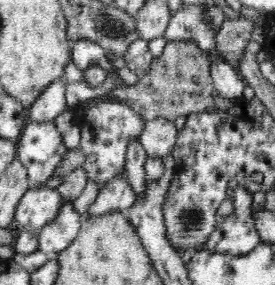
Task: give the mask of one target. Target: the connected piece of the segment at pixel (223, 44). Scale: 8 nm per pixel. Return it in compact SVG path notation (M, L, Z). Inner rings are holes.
M243 16L237 17L237 18L235 18L235 19L227 19L227 18L226 18L226 19L220 24L220 27L218 28L218 32L217 32L217 35L216 35L216 41L218 42L218 48L217 48L218 54L221 54L223 57L225 57L225 58L227 59L227 61L229 61L229 62L231 63L231 65L233 65L233 66L235 67L235 69L236 69L237 71L239 71L239 75L241 75L241 79L243 80L243 84L244 84L244 85L248 84L248 82L247 82L246 78L245 78L242 74L240 74L240 68L239 68L239 61L238 61L238 58L241 56L243 50L245 50L245 48L246 48L246 46L247 46L249 40L251 39L251 32L253 31L253 28L254 28L255 26L256 26L256 25L255 25L255 22L254 22L254 21L251 21L251 20L249 20L249 19L245 19Z

